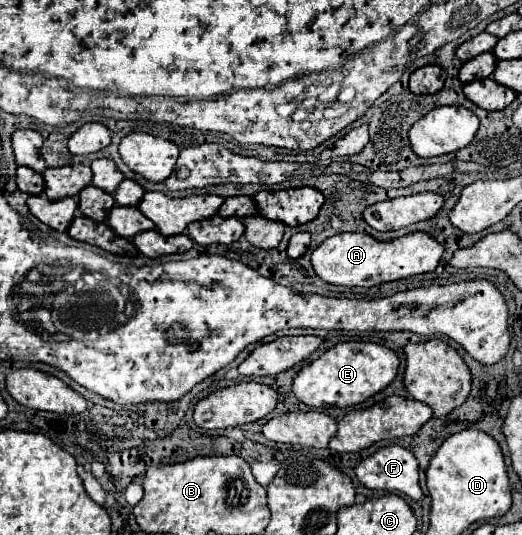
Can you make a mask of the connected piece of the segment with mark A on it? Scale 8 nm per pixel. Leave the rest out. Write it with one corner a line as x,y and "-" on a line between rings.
355,232
355,234
337,234
335,238
327,238
327,242
323,242
313,250
311,264
317,276
329,284
369,288
383,282
401,280
435,270
443,256
443,250
445,248
427,232
411,232
387,242
375,240
369,234

